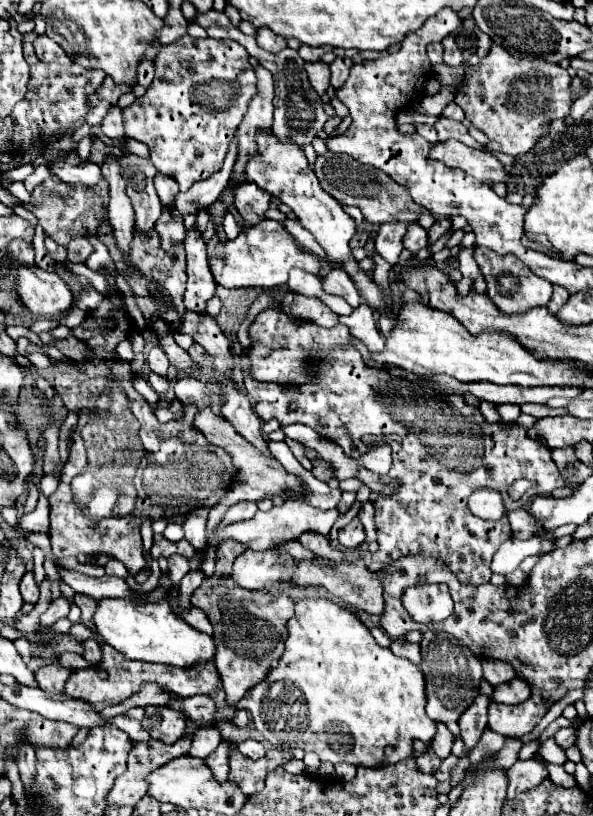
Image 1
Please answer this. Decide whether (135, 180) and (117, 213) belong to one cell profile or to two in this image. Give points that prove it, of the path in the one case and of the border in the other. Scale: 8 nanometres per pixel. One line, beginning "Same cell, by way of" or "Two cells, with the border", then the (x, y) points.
Two cells, with the border (121, 158), (119, 165), (123, 170), (124, 180), (126, 180), (126, 194), (131, 198), (132, 206), (135, 210), (136, 232)

